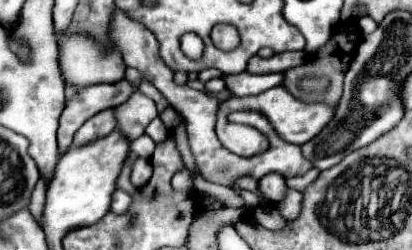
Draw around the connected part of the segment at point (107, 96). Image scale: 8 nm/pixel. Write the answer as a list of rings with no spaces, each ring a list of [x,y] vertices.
[[[127,79],[119,83],[105,83],[105,85],[91,85],[85,89],[79,89],[67,103],[59,119],[59,129],[57,129],[57,139],[59,139],[59,153],[63,155],[71,141],[75,131],[91,119],[95,113],[103,109],[113,109],[121,105],[123,101],[129,99],[133,93],[133,87]]]

